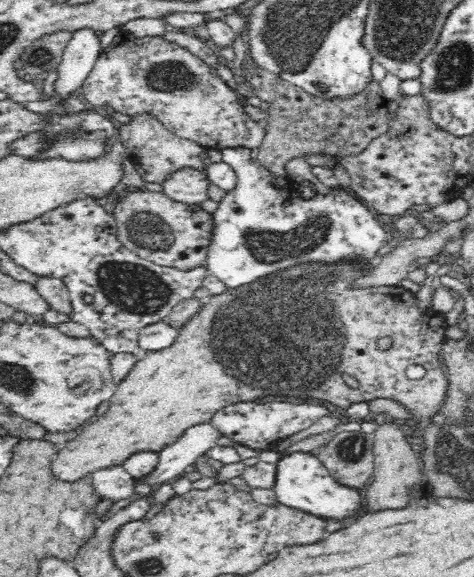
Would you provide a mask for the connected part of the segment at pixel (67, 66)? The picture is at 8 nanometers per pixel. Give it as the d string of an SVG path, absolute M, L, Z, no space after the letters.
M83 26L72 32L64 49L61 63L57 69L57 79L53 85L55 98L65 99L89 77L102 48L97 30Z

